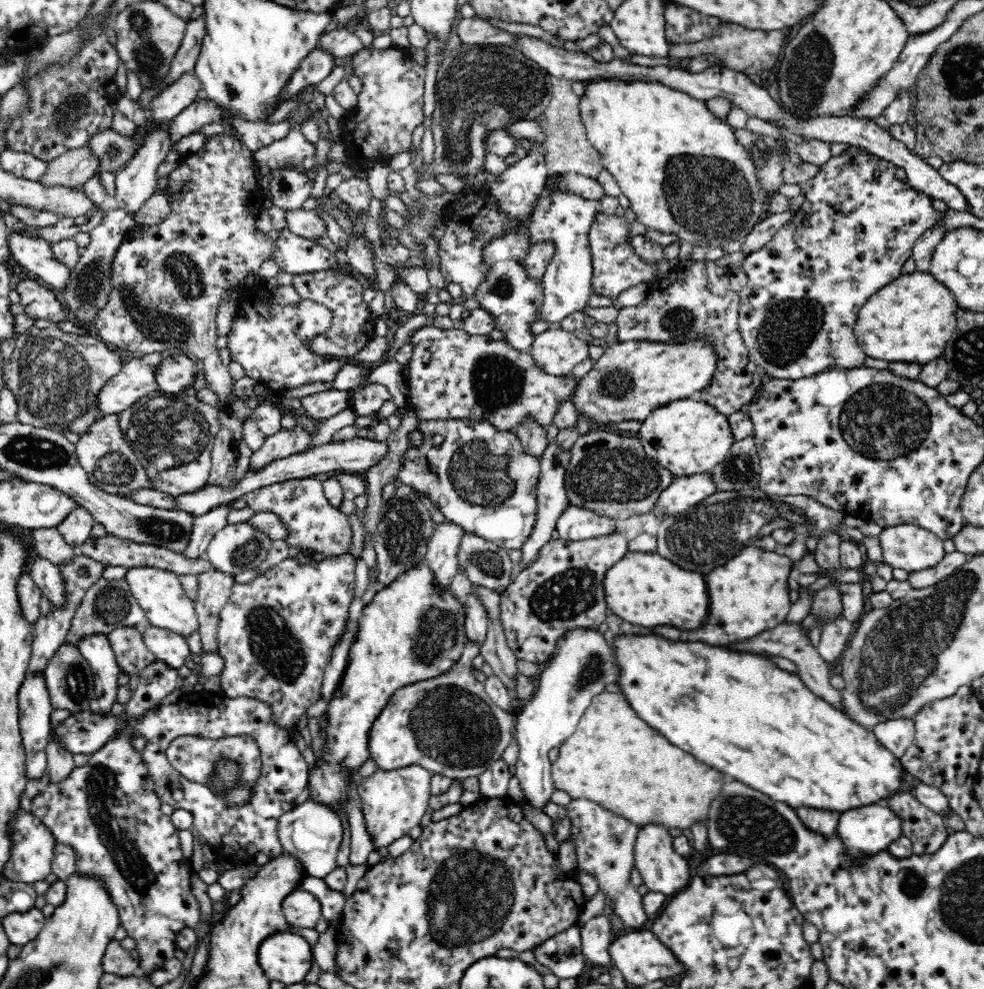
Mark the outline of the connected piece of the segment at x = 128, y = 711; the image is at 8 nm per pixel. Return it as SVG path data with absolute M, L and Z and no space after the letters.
M155 659L139 672L139 682L124 707L125 716L137 716L144 710L158 707L165 696L176 690L179 682L176 668Z

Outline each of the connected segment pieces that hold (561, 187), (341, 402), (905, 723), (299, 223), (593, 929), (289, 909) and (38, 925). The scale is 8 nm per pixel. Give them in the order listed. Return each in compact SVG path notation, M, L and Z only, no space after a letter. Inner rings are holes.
M560 173L546 178L544 188L560 193L577 194L586 200L594 201L604 194L596 179L576 173Z
M332 388L301 398L301 406L305 408L305 413L309 418L324 421L348 408L354 392L356 389L338 390Z
M908 718L887 720L873 726L872 732L878 741L898 757L906 752L915 738L914 721Z
M300 207L285 211L284 217L287 220L287 228L296 236L315 242L327 236L326 222L316 210L304 210Z
M606 915L596 916L585 922L581 928L582 951L588 960L598 962L605 968L612 966L609 956L612 937L610 920Z
M308 890L291 892L282 903L283 915L289 926L315 929L322 918L321 902Z
M34 907L26 912L14 912L1 918L10 943L22 948L31 940L36 939L44 926L46 914L44 909Z

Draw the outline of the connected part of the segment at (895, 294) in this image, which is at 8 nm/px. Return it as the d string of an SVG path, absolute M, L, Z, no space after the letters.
M914 271L901 274L877 290L858 311L854 332L860 346L870 358L886 360L886 362L918 362L919 365L932 362L942 357L944 346L953 336L957 326L957 310L959 309L954 295L942 283L938 282L929 272Z

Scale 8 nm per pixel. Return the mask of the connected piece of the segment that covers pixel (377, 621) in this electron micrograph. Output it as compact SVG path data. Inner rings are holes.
M426 560L418 562L416 566L410 566L406 568L406 572L402 572L396 576L386 586L382 586L379 592L372 598L372 601L364 606L362 614L358 616L357 624L357 634L352 646L349 648L348 662L346 664L346 670L342 675L342 680L340 680L338 688L334 690L334 696L330 698L327 708L326 708L326 719L328 719L328 726L326 726L325 744L321 750L321 756L316 757L316 762L314 766L308 770L308 789L309 796L308 800L314 801L314 803L320 803L326 805L334 811L337 812L338 808L345 809L347 804L347 798L349 793L349 782L351 781L351 776L358 774L358 770L362 765L371 758L370 756L370 731L373 722L380 716L382 710L388 704L390 697L396 692L396 690L402 687L425 681L431 678L436 678L441 674L447 673L454 664L458 662L458 659L462 656L464 647L469 643L468 637L465 635L465 616L466 616L466 606L460 602L460 600L454 596L449 590L450 586L446 586L446 589L442 589L438 586L437 580L435 579L435 574L432 572L429 563Z

